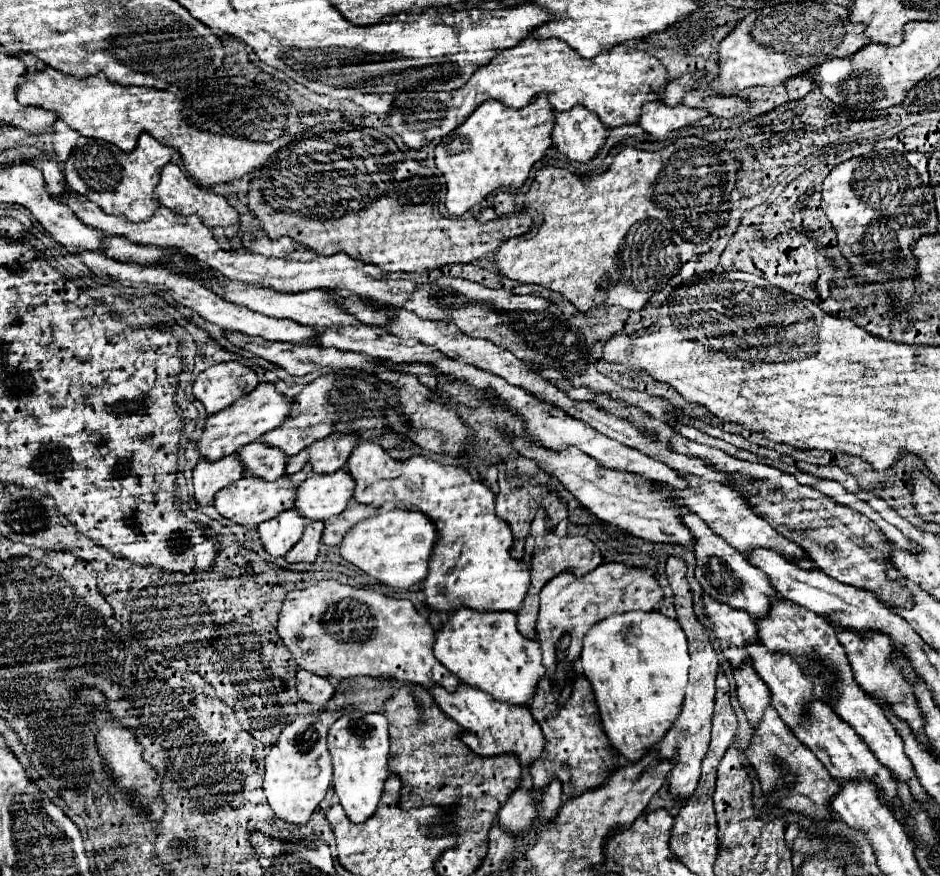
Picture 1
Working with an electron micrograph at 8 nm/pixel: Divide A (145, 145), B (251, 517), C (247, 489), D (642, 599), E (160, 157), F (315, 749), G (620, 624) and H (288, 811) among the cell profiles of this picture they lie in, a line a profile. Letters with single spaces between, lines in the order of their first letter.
A E
B C
D
F H
G

